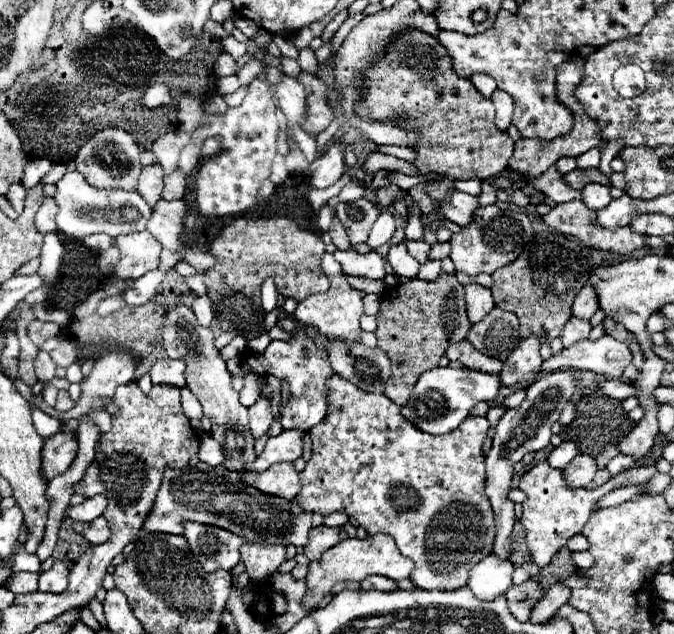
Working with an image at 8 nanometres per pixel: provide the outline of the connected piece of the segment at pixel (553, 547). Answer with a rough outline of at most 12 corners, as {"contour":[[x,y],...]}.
{"contour":[[546,461],[520,477],[532,563],[582,533],[596,499],[646,482],[633,467],[597,489],[570,489]]}

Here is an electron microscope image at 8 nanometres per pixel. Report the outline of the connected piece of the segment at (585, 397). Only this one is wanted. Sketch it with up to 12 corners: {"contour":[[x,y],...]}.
{"contour":[[581,372],[576,417],[560,429],[580,453],[596,457],[636,425],[622,401]]}

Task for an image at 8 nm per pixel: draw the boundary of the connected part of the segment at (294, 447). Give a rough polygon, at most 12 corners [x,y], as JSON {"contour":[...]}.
{"contour":[[302,431],[270,437],[244,471],[264,471],[302,455]]}

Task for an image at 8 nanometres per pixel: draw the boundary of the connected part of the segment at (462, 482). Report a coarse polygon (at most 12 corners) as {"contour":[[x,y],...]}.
{"contour":[[328,377],[296,501],[426,591],[492,553],[486,417],[432,437]]}

